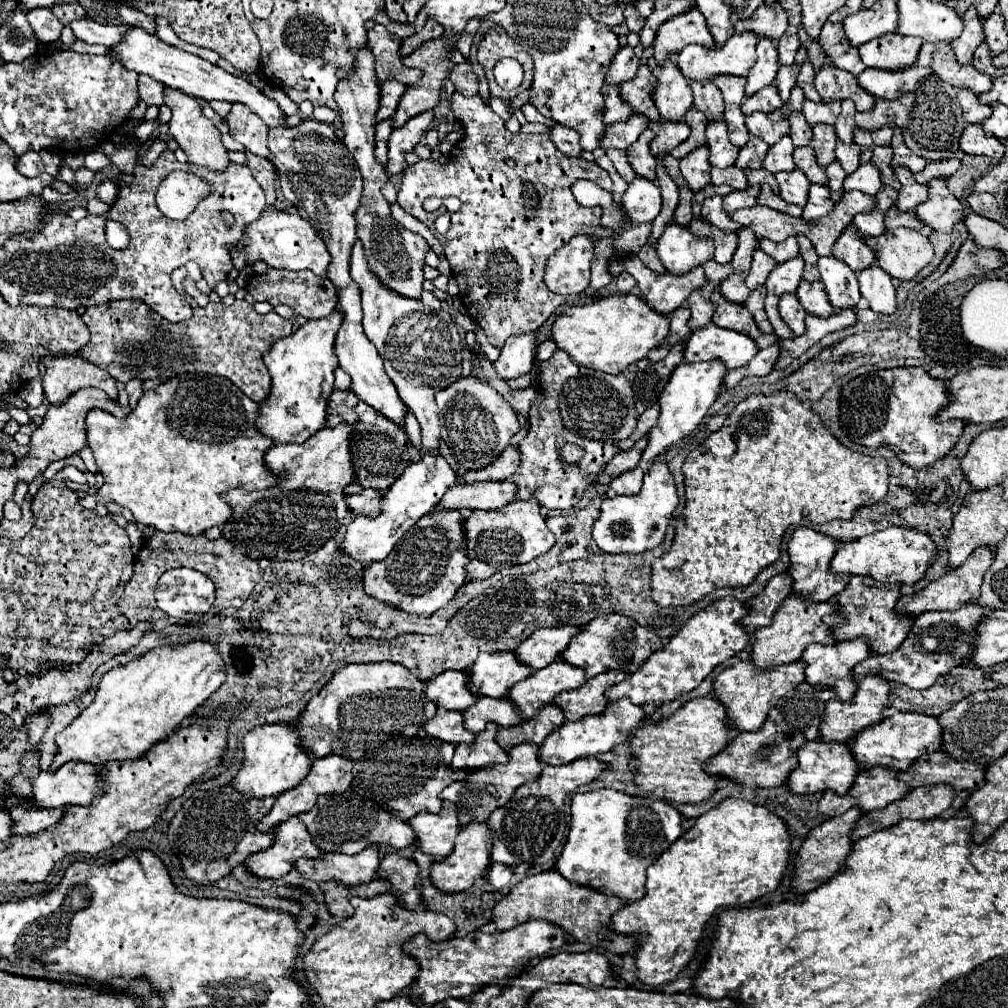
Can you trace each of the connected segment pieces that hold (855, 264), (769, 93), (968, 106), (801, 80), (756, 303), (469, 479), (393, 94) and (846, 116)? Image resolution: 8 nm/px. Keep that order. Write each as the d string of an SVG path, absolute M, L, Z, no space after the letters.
M850 225L836 239L836 243L832 247L832 257L844 261L854 273L870 267L876 259L872 255L872 249L866 245L866 241L862 237L858 237L854 227L850 227Z
M768 85L768 87L764 87L760 93L756 93L756 95L752 95L752 97L746 97L746 101L742 103L742 113L744 113L744 115L756 113L756 111L772 113L772 111L778 109L778 107L782 107L780 95L776 95L776 87L774 87L774 85Z
M958 89L958 103L962 105L964 121L970 123L970 125L984 123L988 119L990 111L992 111L990 107L982 107L978 97L972 95L972 91L968 91L968 89Z
M806 59L804 65L800 67L796 85L804 91L806 99L810 99L810 101L820 101L820 95L818 95L818 91L816 91L816 87L814 87L814 75L816 75L816 71L814 71L812 63Z
M758 287L758 289L752 291L750 297L744 301L744 307L752 313L756 325L758 325L758 329L760 329L762 333L772 333L772 325L768 323L766 313L764 313L764 299L766 299L764 287Z
M506 447L504 453L498 455L494 463L488 467L476 469L476 471L466 471L464 483L478 483L478 481L506 481L512 477L516 467L520 465L520 453L514 447Z
M386 81L380 85L380 107L376 111L376 121L384 121L384 119L390 119L394 115L396 105L398 105L404 89L406 87L398 81Z
M846 99L842 103L842 113L834 123L834 131L836 131L836 135L842 143L852 143L852 131L856 127L854 125L854 115L856 115L856 109L852 107L852 101Z

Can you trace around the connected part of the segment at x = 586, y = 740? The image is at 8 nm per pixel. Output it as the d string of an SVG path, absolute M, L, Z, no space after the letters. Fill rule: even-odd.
M620 699L614 703L608 703L608 707L600 715L588 715L580 723L566 721L562 727L552 731L546 741L540 745L540 761L546 765L566 765L580 757L600 755L610 751L614 745L624 743L630 737L630 731L638 727L644 721L644 711L640 705L634 705L630 699Z

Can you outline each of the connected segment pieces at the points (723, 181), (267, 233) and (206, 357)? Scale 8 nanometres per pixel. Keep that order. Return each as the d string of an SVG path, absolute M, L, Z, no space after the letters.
M712 167L712 185L730 185L732 189L746 189L746 175L744 171L740 171L738 167L726 167L726 169L718 169Z
M274 209L264 211L254 223L248 223L244 227L242 239L230 247L230 257L236 271L242 271L244 267L256 261L264 261L268 267L276 269L310 269L320 277L326 277L326 267L330 263L330 253L322 237L310 227L310 223L306 223L306 219L302 219L300 215L290 215Z
M118 299L112 303L88 307L82 319L88 325L92 337L90 337L90 343L80 351L80 355L104 367L116 381L128 383L130 379L146 381L146 379L158 379L158 377L172 379L176 375L184 375L190 371L214 373L214 375L218 373L230 379L242 393L252 397L256 403L264 401L264 397L268 397L268 391L270 391L270 373L262 363L262 353L280 337L286 337L292 333L292 321L276 315L274 311L266 315L258 315L254 305L250 305L248 301L234 301L234 305L230 307L222 303L212 303L212 301L206 307L200 307L194 301L192 311L194 313L188 321L168 323L166 319L160 319L160 315L156 315L156 311L152 311L142 299Z

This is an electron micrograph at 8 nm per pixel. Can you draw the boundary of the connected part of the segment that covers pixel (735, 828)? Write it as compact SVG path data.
M724 799L718 807L712 807L702 817L696 819L694 827L686 831L668 851L660 855L646 871L646 895L640 901L628 903L614 913L614 925L610 929L622 935L630 935L638 943L636 951L636 979L644 985L664 985L676 979L676 975L686 967L694 955L704 927L710 917L726 907L742 907L756 901L758 897L772 893L788 867L790 835L780 817L764 807L752 805L742 799Z

